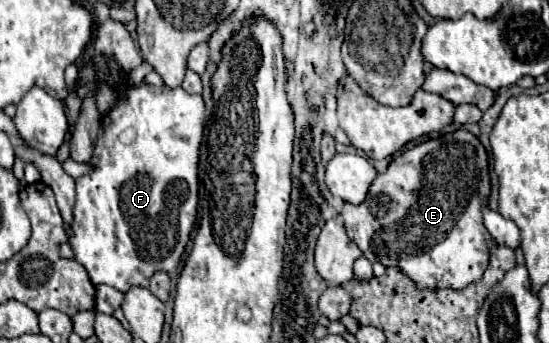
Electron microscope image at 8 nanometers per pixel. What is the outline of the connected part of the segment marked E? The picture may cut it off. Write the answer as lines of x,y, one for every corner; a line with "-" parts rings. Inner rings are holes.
467,130
439,136
417,144
395,156
389,168
379,174
367,198
361,204
345,204
341,218
349,238
359,246
363,256
383,266
397,266
421,288
465,288
479,280
489,260
491,236
481,222
481,208
489,196
489,162
481,142

